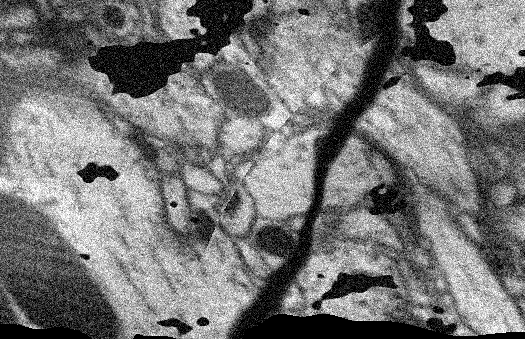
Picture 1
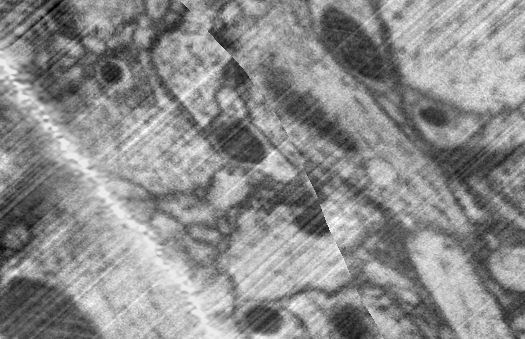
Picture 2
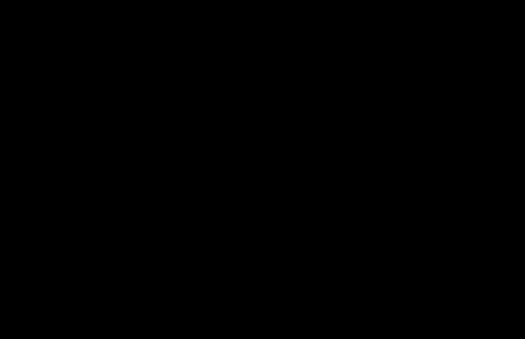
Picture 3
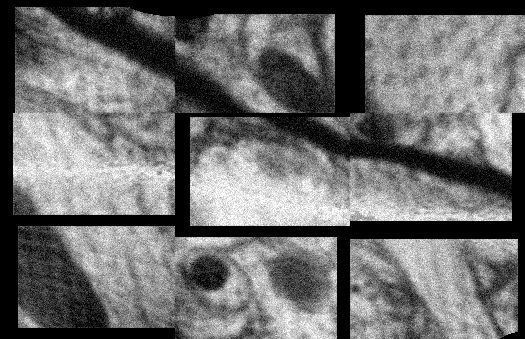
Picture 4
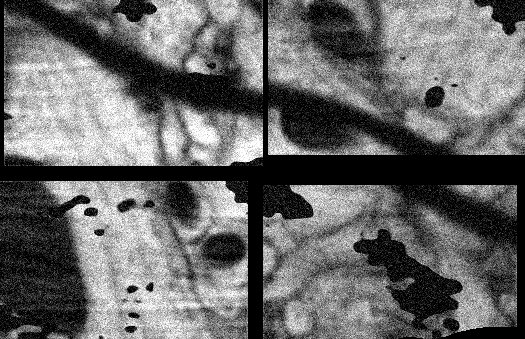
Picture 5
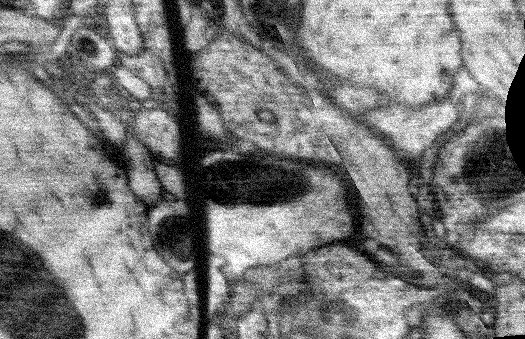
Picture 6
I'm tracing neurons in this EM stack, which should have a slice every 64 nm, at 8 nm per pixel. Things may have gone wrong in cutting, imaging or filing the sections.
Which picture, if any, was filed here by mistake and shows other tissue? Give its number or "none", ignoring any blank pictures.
none

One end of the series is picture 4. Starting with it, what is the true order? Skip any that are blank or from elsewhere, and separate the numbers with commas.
4, 2, 1, 5, 6

